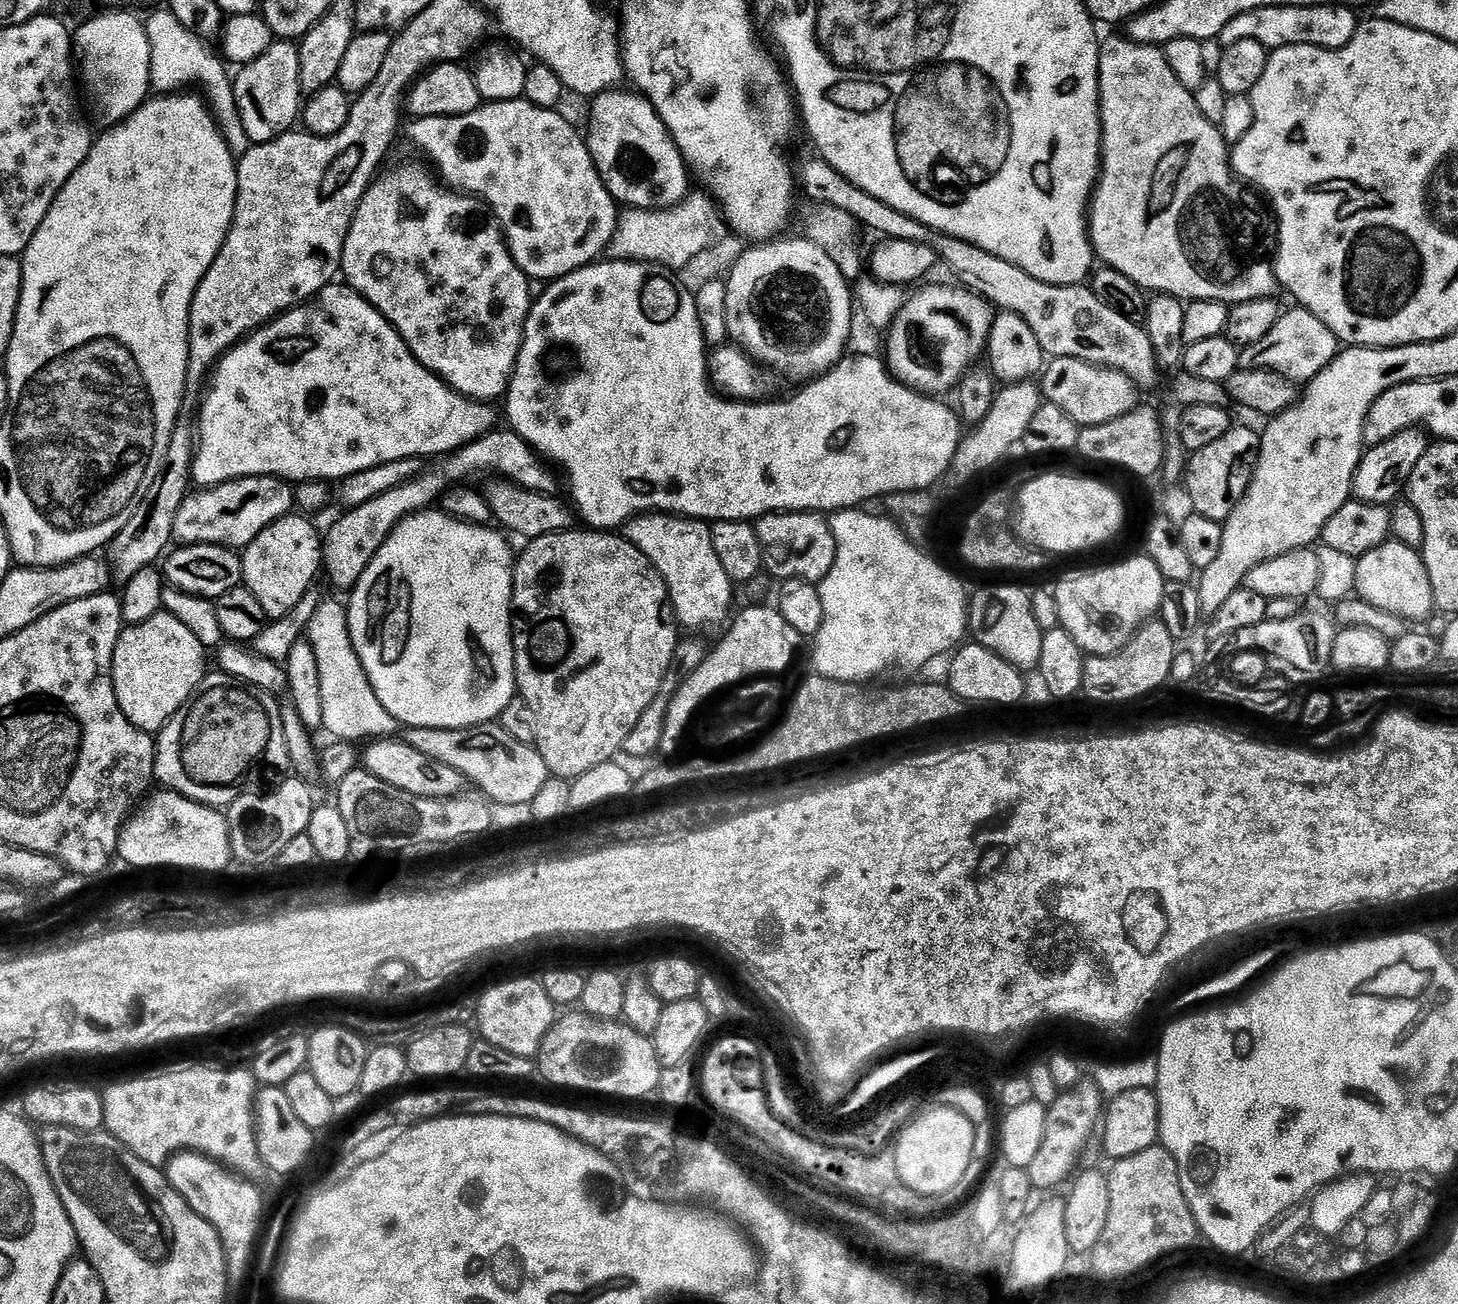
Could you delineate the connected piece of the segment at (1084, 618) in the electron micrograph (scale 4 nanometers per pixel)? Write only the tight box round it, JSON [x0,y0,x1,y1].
[1054,554,1165,657]

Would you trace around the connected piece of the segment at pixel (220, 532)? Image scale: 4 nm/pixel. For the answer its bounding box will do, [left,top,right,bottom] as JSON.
[172,476,294,550]

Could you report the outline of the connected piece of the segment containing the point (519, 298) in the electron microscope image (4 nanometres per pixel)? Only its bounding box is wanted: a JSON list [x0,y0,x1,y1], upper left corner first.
[340,164,534,402]

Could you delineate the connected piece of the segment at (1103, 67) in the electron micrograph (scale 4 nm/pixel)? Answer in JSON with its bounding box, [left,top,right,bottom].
[1090,36,1278,306]

